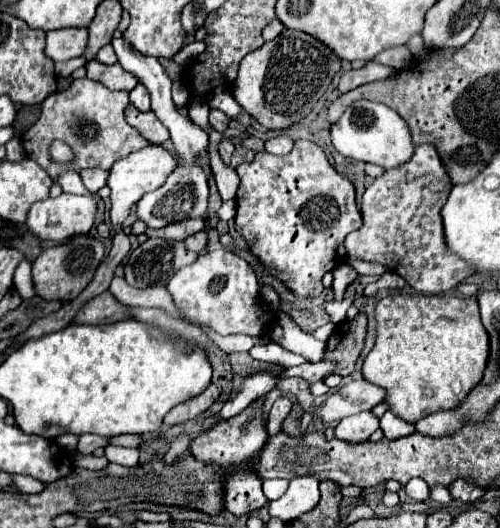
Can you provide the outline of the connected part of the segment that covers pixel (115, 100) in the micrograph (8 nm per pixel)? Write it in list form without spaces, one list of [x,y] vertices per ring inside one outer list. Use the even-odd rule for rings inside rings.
[[[87,77],[75,79],[69,85],[69,89],[59,91],[41,103],[41,117],[21,137],[25,153],[35,163],[39,163],[49,173],[51,179],[57,179],[59,175],[63,175],[67,171],[79,173],[87,167],[99,167],[99,169],[107,171],[111,167],[113,159],[119,159],[123,155],[129,155],[129,153],[139,151],[149,145],[147,139],[133,125],[127,123],[125,109],[129,105],[131,105],[131,101],[129,101],[127,91],[111,91],[111,89],[103,87],[99,81],[91,81]],[[55,139],[61,139],[73,147],[75,159],[71,163],[59,165],[49,159],[47,149],[49,149],[51,141],[55,141]]]

